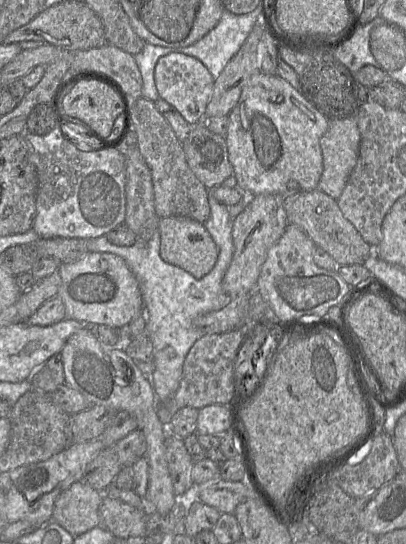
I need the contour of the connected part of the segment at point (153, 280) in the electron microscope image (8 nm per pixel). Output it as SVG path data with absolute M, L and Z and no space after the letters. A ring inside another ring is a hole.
M208 190L208 201L210 216L204 226L218 247L218 259L208 275L201 279L196 279L186 270L169 264L161 258L159 228L151 239L137 239L132 246L117 246L109 242L105 236L86 240L89 252L105 252L121 257L140 284L147 322L145 334L150 338L154 347L154 372L151 382L160 400L157 414L167 427L173 415L181 409L175 404L174 395L180 385L185 358L193 344L205 335L193 325L194 319L200 315L220 310L232 299L224 292L222 281L234 253L233 222L250 202L250 196L245 193L239 203L227 207L219 203L212 191Z

